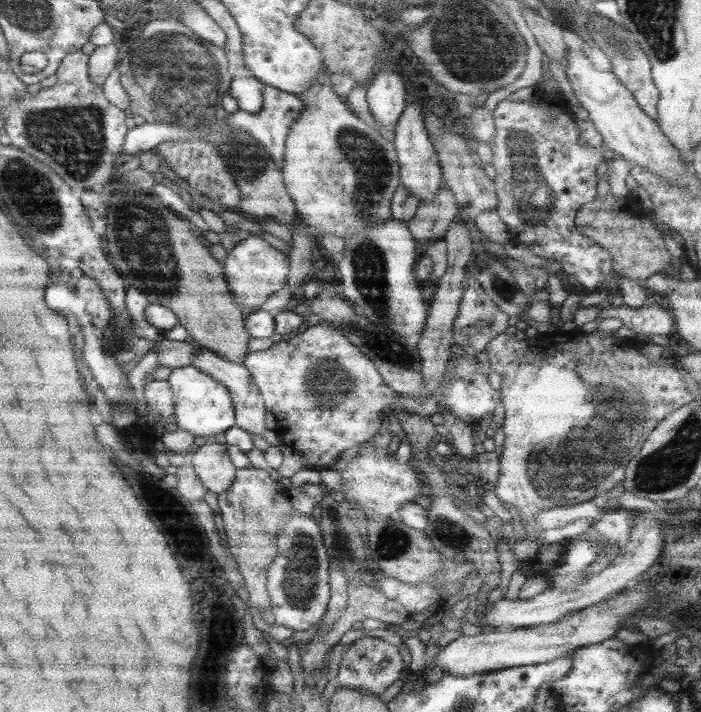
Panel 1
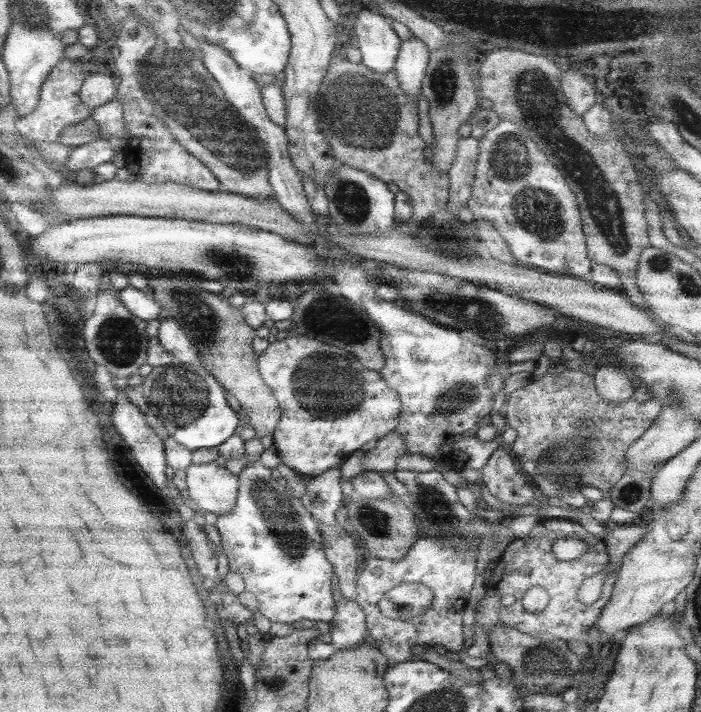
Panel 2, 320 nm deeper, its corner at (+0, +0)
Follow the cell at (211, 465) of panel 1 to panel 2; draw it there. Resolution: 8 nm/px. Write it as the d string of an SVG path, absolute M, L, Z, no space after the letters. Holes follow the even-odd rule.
M221 461L191 464L184 470L185 490L191 502L201 511L221 516L235 504L236 476L225 469Z

